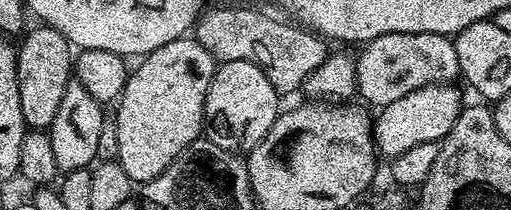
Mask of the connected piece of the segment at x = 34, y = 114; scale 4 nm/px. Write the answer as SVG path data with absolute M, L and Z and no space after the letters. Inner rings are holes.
M31 27L17 45L20 110L27 129L46 130L52 118L56 118L56 110L64 99L64 90L68 90L72 79L72 46L64 34L60 34L60 30L37 27Z

